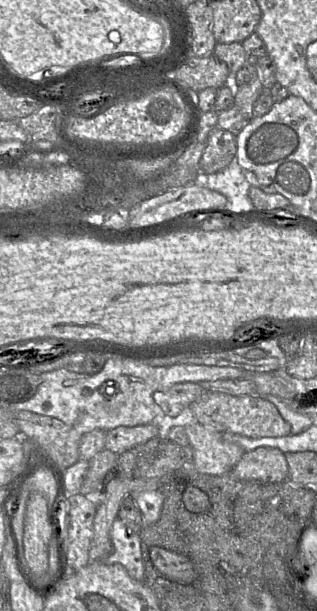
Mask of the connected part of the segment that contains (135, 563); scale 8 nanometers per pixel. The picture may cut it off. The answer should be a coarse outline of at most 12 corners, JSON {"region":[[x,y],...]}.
{"region":[[116,518],[113,551],[104,563],[121,564],[147,585],[140,534]]}

